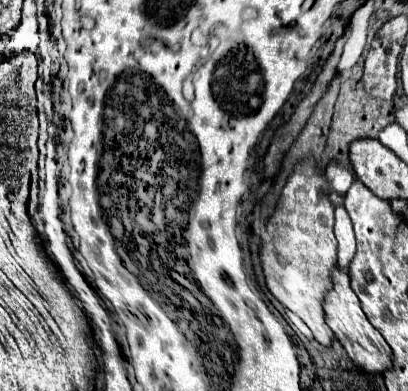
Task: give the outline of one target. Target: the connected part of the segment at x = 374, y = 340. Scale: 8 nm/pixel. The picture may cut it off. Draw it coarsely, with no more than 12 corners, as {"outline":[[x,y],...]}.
{"outline":[[334,268],[326,324],[360,370],[392,368],[392,350],[366,320],[348,274]]}

